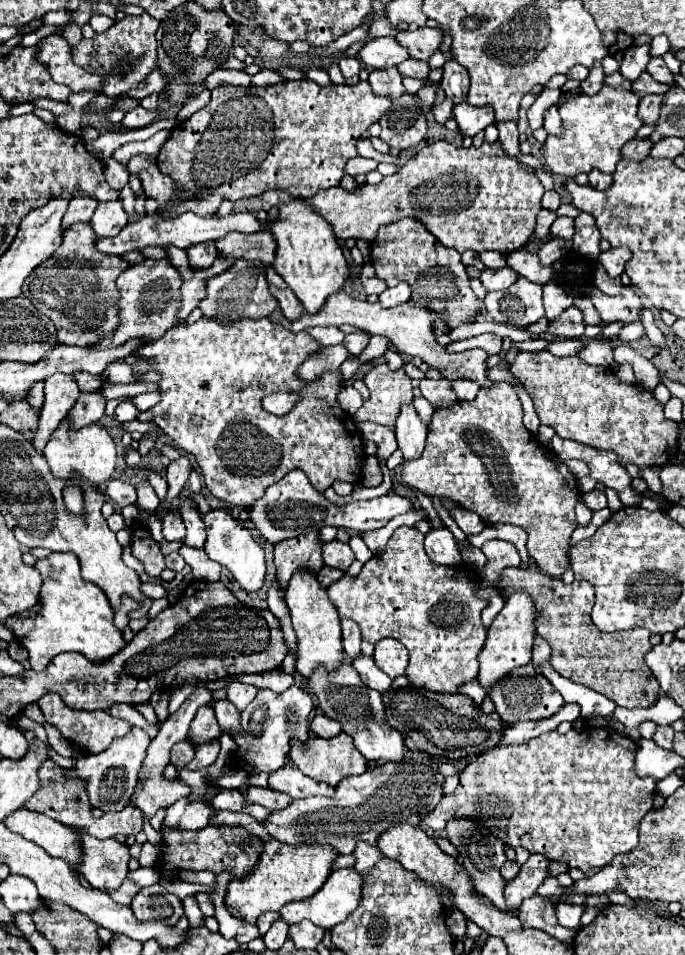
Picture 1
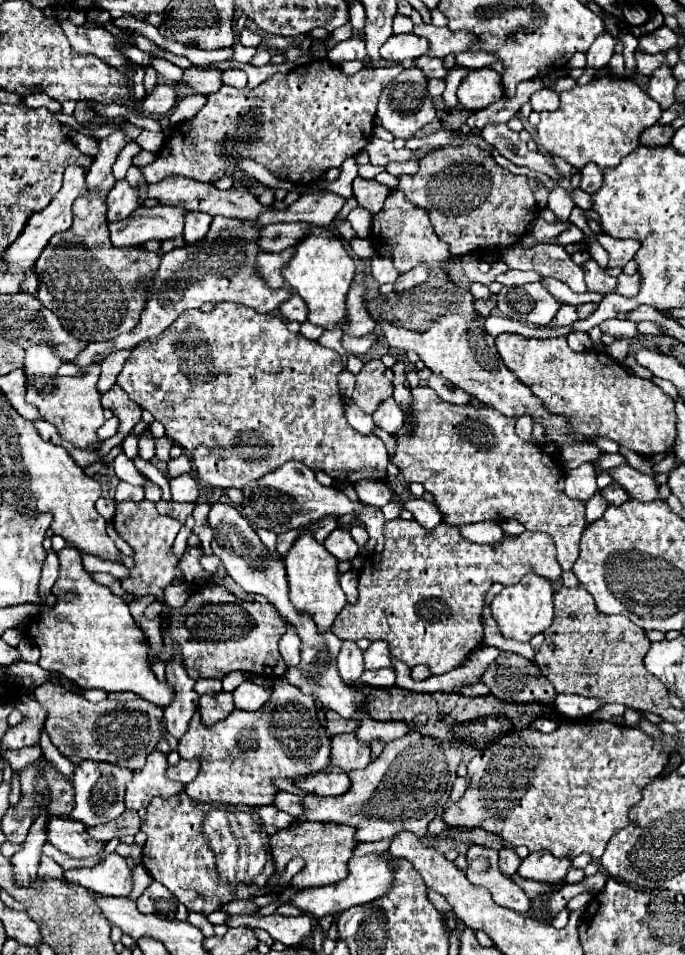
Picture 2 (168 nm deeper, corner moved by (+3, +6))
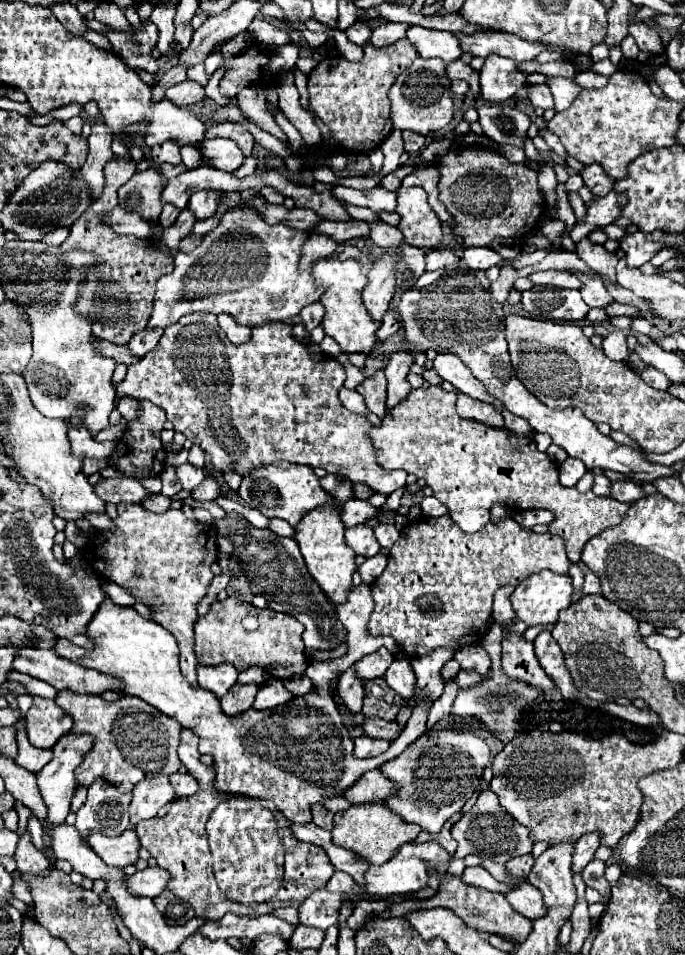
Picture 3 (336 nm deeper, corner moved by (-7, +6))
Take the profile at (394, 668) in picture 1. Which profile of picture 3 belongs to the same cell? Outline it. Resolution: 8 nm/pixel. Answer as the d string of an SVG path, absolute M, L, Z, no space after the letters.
M380 648L356 662L356 676L362 680L380 678L380 676L384 676L384 672L388 670L388 666L392 662L394 662L394 656L386 648Z

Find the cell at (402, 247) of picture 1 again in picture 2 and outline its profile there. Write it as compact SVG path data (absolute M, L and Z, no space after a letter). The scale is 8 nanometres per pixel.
M392 190L390 196L386 198L384 208L378 214L374 214L370 240L376 248L376 252L392 252L394 266L400 272L408 272L410 268L414 268L420 262L428 264L432 274L436 270L446 270L450 266L450 252L446 248L446 242L438 240L438 236L434 234L428 214L422 208L408 202L400 190Z

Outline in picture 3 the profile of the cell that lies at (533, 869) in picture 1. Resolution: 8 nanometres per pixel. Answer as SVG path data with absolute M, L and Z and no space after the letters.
M598 832L584 834L580 840L576 840L574 854L572 854L572 872L580 872L594 858L596 848L600 846L598 840L600 840Z

